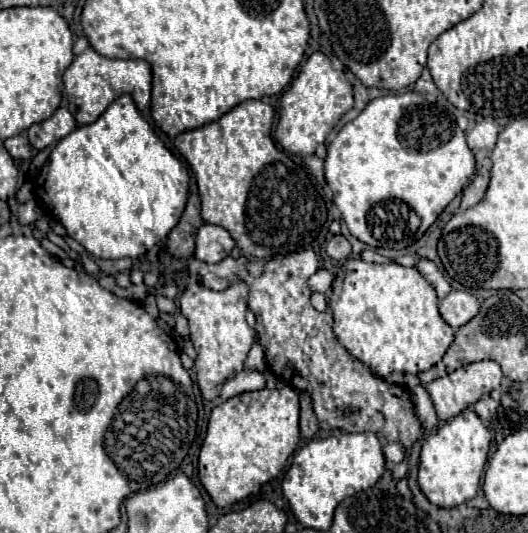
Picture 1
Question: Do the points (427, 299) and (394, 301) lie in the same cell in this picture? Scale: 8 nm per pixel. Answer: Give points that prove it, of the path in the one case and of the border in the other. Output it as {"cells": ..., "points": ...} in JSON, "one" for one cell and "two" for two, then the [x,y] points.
{"cells":"one","points":[[412,290]]}

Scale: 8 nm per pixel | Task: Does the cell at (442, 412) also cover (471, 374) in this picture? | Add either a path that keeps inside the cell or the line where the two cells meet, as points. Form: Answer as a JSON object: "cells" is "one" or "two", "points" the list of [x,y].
{"cells":"one","points":[[456,408]]}

